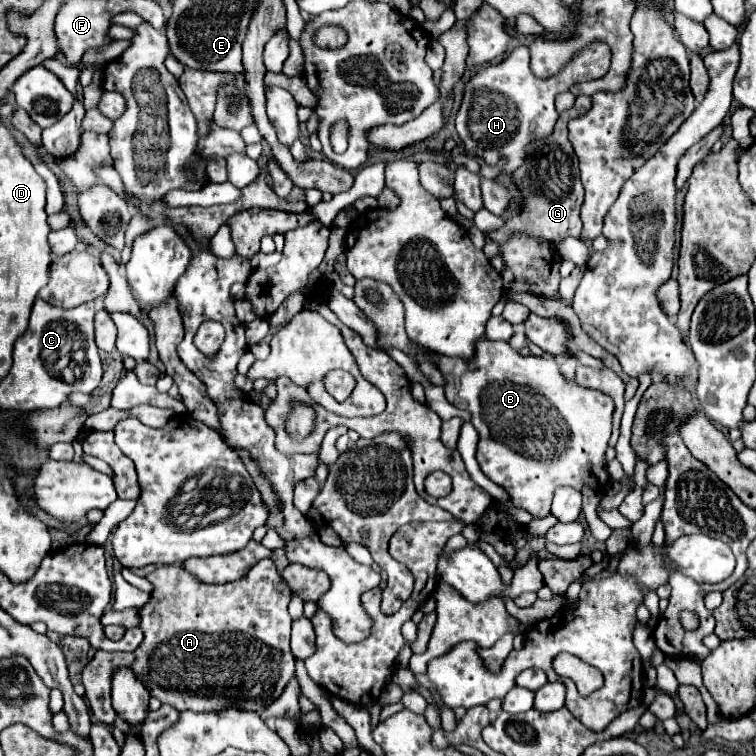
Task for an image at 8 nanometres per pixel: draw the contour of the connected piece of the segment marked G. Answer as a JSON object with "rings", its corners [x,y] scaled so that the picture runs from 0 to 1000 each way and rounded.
{"rings":[[[765,126],[762,136],[757,144],[741,149],[741,157],[735,163],[735,171],[728,181],[704,187],[698,194],[698,210],[696,216],[680,226],[680,242],[693,258],[693,279],[690,284],[672,290],[664,306],[656,306],[646,313],[656,321],[667,321],[672,313],[680,308],[690,308],[698,313],[714,313],[717,319],[725,319],[733,329],[738,329],[741,316],[746,313],[767,313],[770,308],[770,292],[767,292],[767,271],[772,266],[772,247],[767,242],[767,226],[765,226],[765,213],[757,200],[757,192],[751,187],[751,160],[770,155],[778,149],[780,128]]]}

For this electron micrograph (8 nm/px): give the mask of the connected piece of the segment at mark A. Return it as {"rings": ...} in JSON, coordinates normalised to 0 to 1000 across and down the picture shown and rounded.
{"rings":[[[360,739],[341,742],[328,755],[328,761],[312,771],[267,774],[241,750],[230,747],[209,750],[193,766],[204,774],[204,782],[198,795],[185,806],[185,832],[190,835],[190,848],[185,856],[175,864],[127,861],[108,888],[108,903],[114,909],[111,922],[122,935],[122,946],[151,967],[151,975],[159,985],[164,983],[164,970],[151,962],[153,943],[146,935],[146,909],[148,890],[164,880],[177,885],[180,896],[190,903],[201,922],[212,925],[217,933],[228,933],[235,940],[291,940],[302,938],[302,933],[312,933],[315,938],[341,943],[347,933],[352,935],[370,922],[389,893],[389,869],[384,864],[386,819],[381,813],[381,798],[386,787],[365,755]]]}

